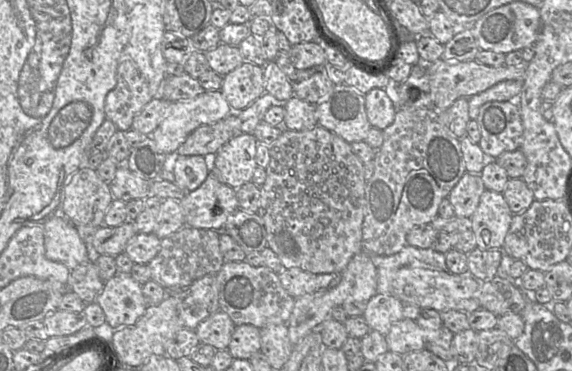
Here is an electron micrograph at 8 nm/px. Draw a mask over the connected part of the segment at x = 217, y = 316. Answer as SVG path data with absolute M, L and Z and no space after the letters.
M217 310L195 329L200 343L208 344L216 350L227 349L235 329L231 318L223 311Z

